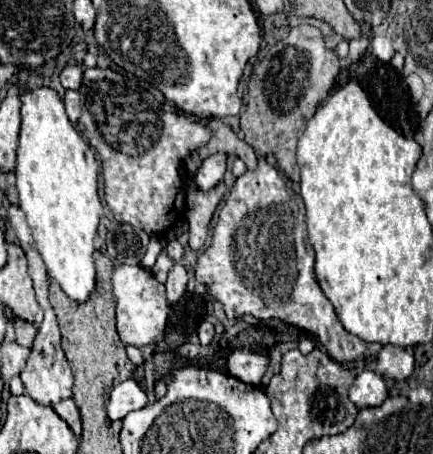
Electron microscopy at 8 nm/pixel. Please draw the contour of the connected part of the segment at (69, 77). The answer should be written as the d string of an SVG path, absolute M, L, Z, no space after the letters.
M71 65L61 71L61 85L65 89L79 89L81 79L83 79L83 67L79 67L79 65Z

